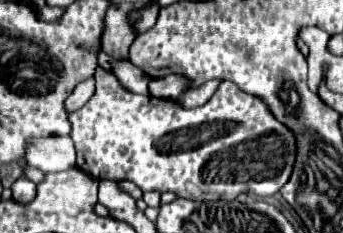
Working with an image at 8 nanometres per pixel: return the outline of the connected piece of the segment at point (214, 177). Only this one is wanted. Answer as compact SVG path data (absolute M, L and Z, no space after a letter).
M97 68L95 72L97 90L89 102L69 114L71 138L77 150L77 168L85 170L97 180L131 180L143 192L173 192L179 198L189 200L235 200L241 192L253 192L261 198L273 196L289 180L295 162L295 138L287 126L281 126L269 114L267 106L239 90L233 82L225 80L219 84L207 104L185 110L179 102L131 94L117 82L117 78Z

